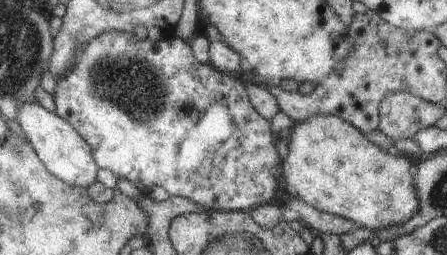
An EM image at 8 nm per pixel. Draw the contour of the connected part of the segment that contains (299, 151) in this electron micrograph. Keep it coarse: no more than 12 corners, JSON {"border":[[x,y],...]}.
{"border":[[330,115],[283,135],[286,191],[377,232],[420,210],[413,163]]}

